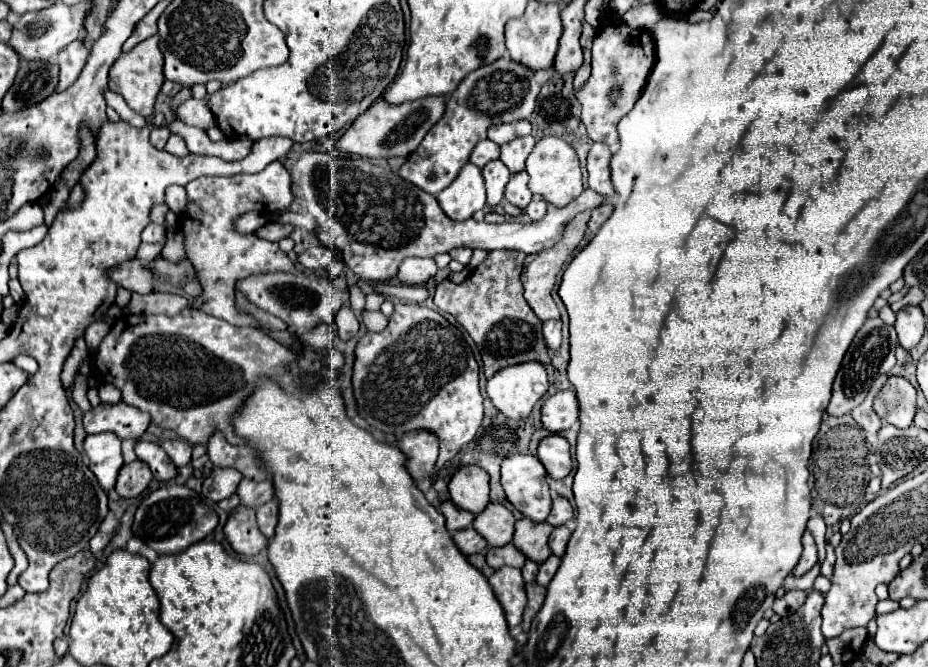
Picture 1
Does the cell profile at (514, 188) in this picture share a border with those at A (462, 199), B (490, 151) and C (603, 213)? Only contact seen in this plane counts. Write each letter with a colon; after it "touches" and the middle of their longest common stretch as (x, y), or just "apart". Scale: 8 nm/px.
A: apart
B: apart
C: apart

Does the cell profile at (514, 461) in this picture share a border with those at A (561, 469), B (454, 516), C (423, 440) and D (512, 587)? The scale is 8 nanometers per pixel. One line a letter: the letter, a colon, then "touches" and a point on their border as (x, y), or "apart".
A: touches (543, 465)
B: apart
C: apart
D: apart

